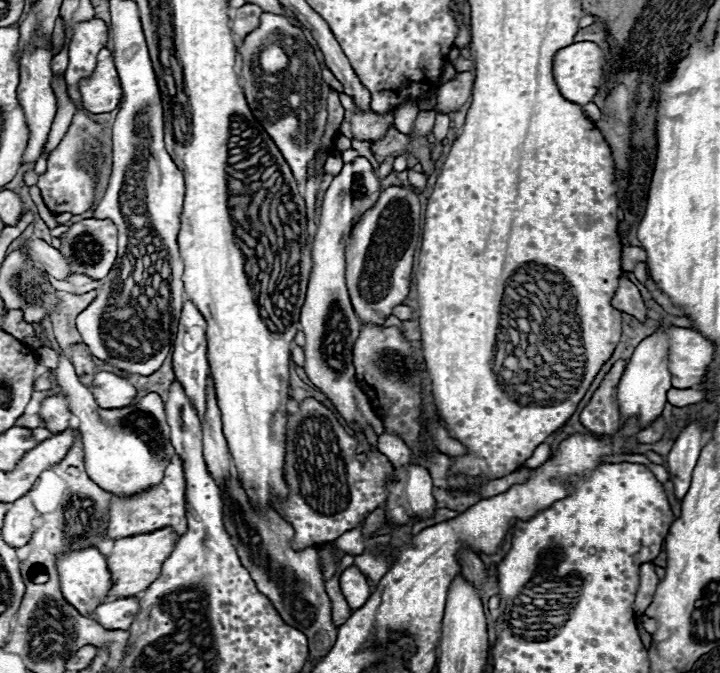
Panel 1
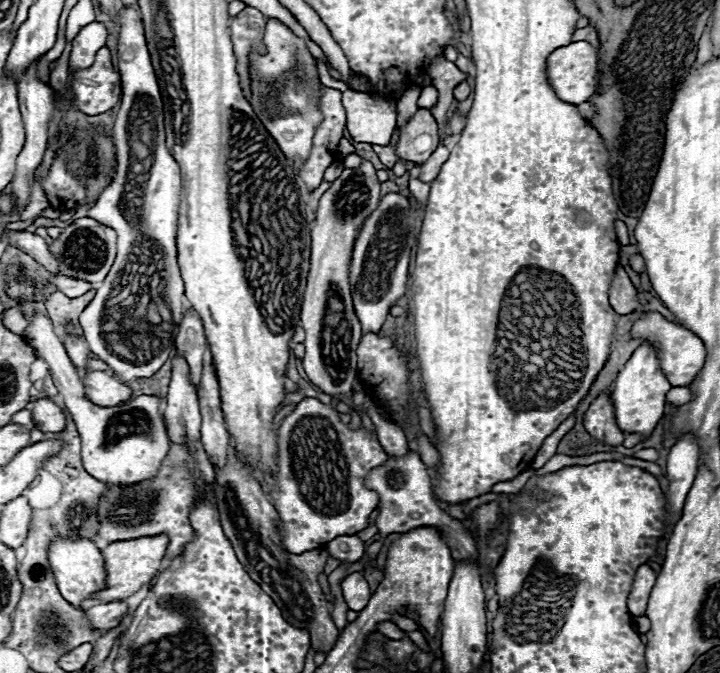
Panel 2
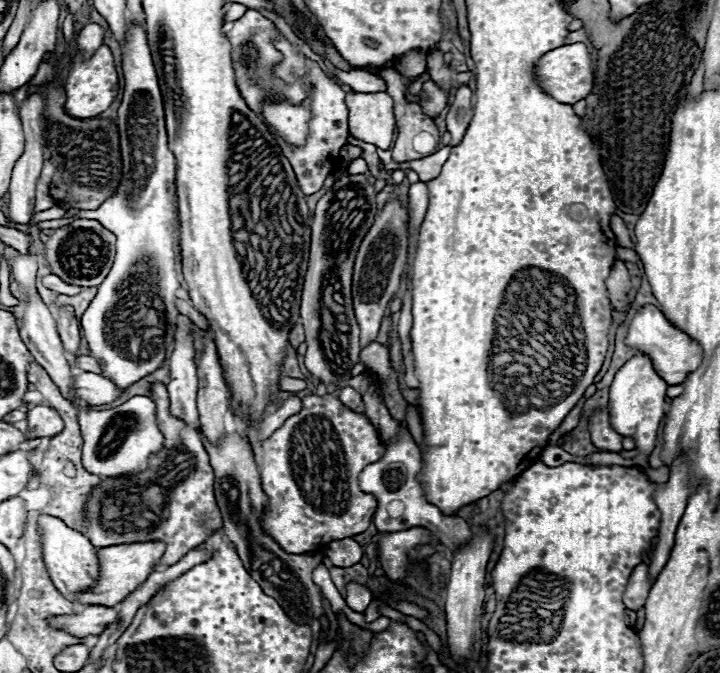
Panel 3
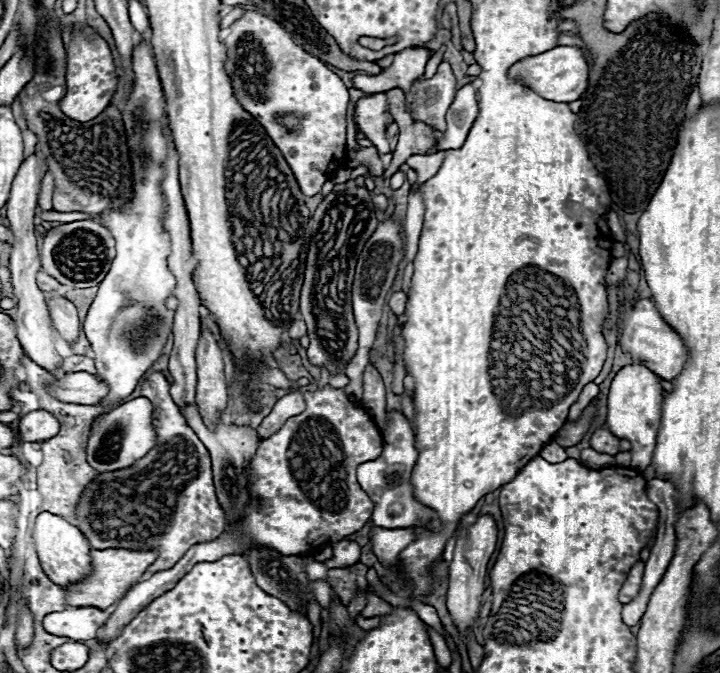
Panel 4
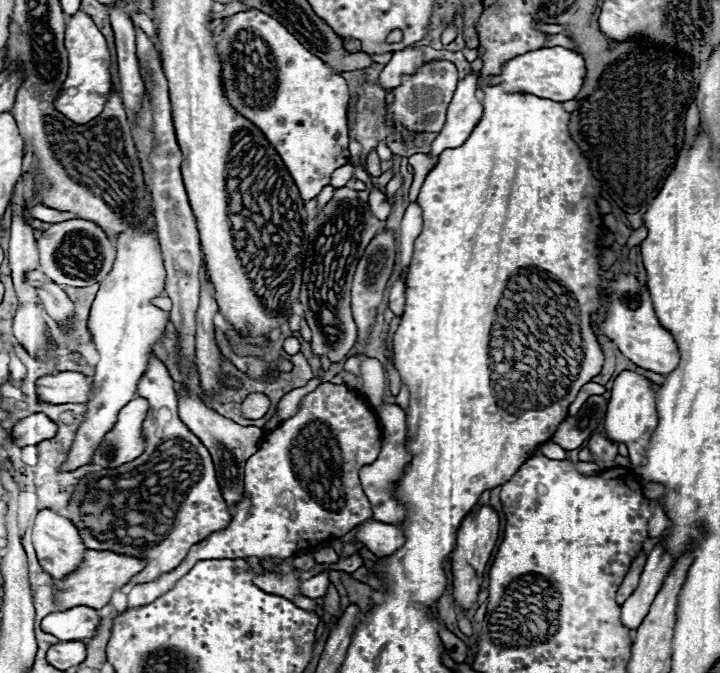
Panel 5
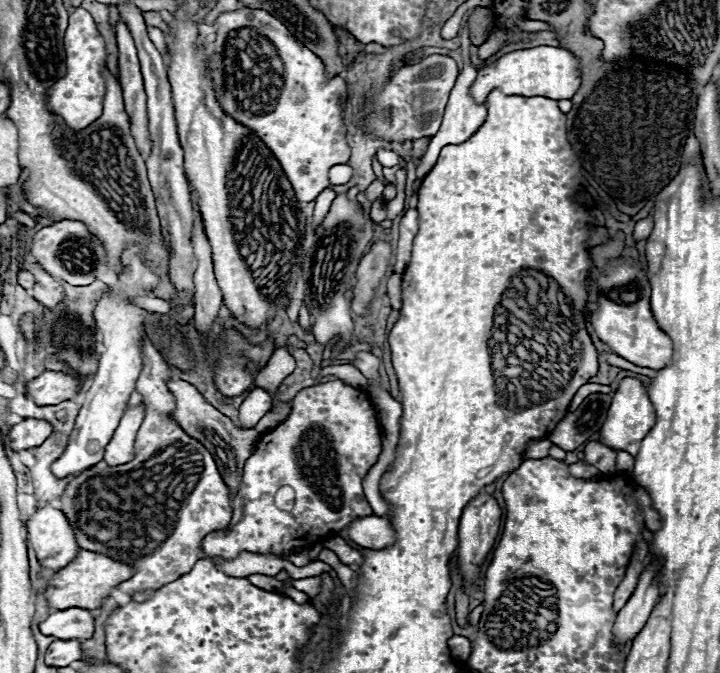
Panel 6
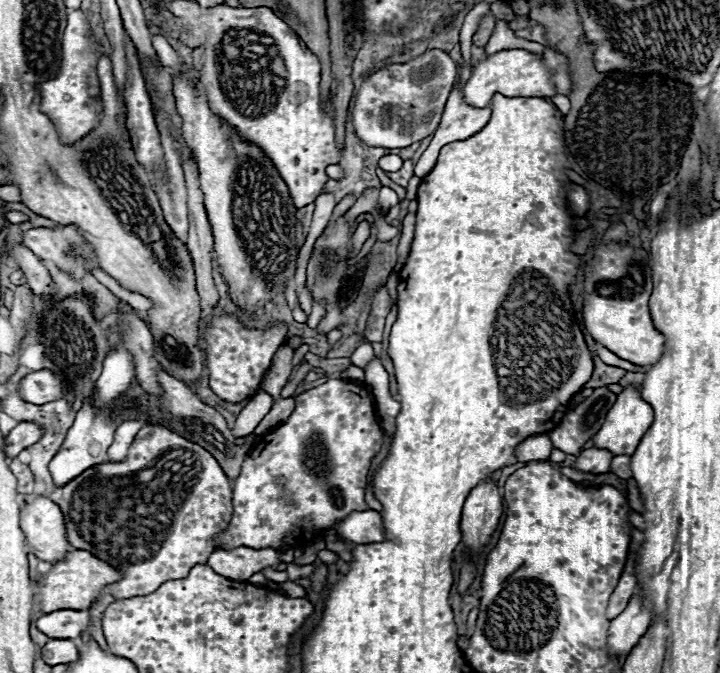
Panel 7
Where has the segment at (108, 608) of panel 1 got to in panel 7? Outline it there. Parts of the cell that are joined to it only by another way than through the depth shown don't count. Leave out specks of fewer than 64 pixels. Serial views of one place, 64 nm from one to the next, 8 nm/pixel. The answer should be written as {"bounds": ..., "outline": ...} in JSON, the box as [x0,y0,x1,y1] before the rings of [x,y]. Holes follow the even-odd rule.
{"bounds":[36,610,88,638],"outline":[[[56,610],[36,620],[36,628],[48,638],[76,638],[88,628],[88,612],[84,610]]]}

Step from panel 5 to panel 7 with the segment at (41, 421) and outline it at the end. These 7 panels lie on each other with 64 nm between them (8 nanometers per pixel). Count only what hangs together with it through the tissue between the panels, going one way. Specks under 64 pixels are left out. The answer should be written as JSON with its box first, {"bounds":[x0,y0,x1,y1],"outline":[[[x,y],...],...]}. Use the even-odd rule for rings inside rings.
{"bounds":[4,422,42,458],"outline":[[[20,422],[4,438],[4,454],[6,454],[6,458],[16,458],[18,452],[22,452],[24,448],[36,444],[36,440],[40,440],[40,436],[42,436],[42,428],[38,424]]]}

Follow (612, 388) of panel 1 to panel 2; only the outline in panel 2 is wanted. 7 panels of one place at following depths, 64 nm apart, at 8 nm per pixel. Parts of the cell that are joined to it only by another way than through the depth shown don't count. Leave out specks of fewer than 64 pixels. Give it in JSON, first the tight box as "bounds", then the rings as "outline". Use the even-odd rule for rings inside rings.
{"bounds":[584,396,624,446],"outline":[[[598,396],[584,414],[584,426],[592,438],[606,446],[622,446],[624,434],[616,426],[610,396]]]}

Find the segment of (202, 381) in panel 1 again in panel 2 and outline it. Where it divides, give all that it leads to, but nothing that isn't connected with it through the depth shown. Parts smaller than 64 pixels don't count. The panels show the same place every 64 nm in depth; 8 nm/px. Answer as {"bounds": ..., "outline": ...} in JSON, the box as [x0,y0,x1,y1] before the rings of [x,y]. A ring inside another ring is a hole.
{"bounds":[176,314,206,384],"outline":[[[186,314],[180,322],[180,332],[176,336],[176,348],[178,352],[188,360],[192,382],[200,384],[200,372],[202,372],[202,356],[206,350],[206,336],[200,316]]]}

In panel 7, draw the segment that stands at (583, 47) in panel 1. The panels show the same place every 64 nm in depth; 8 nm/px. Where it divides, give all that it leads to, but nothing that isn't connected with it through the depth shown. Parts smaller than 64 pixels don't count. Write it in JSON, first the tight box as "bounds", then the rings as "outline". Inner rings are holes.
{"bounds":[462,48,572,108],"outline":[[[516,48],[516,50],[500,50],[472,64],[472,72],[462,88],[462,94],[470,106],[486,108],[496,92],[508,98],[542,98],[554,94],[566,96],[570,90],[572,90],[572,82],[568,80],[568,64],[564,56],[560,56],[552,48],[544,50],[544,58]]]}

